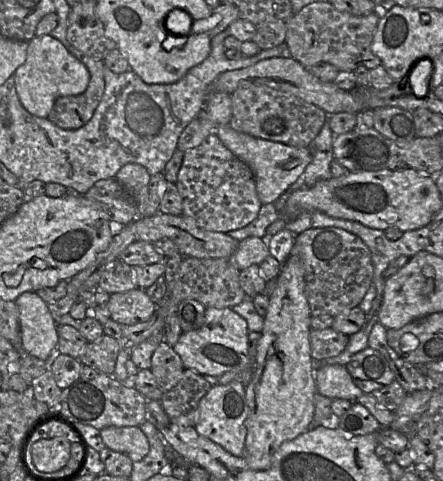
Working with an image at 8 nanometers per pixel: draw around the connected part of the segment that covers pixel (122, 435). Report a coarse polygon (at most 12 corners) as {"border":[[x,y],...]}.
{"border":[[139,427],[100,430],[106,448],[139,462],[149,443]]}

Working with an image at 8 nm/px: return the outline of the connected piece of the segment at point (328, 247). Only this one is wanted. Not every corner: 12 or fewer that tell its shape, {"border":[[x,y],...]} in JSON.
{"border":[[338,227],[309,228],[291,250],[312,317],[359,307],[371,252]]}

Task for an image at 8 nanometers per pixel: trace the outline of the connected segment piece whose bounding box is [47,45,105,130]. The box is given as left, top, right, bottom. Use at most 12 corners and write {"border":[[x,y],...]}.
{"border":[[65,48],[87,67],[82,94],[57,98],[47,118],[76,130],[92,118],[105,89],[104,62]]}

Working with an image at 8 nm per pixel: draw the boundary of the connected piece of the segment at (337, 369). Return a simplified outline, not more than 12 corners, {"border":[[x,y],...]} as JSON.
{"border":[[325,364],[314,372],[316,391],[355,402],[364,394],[347,369]]}

